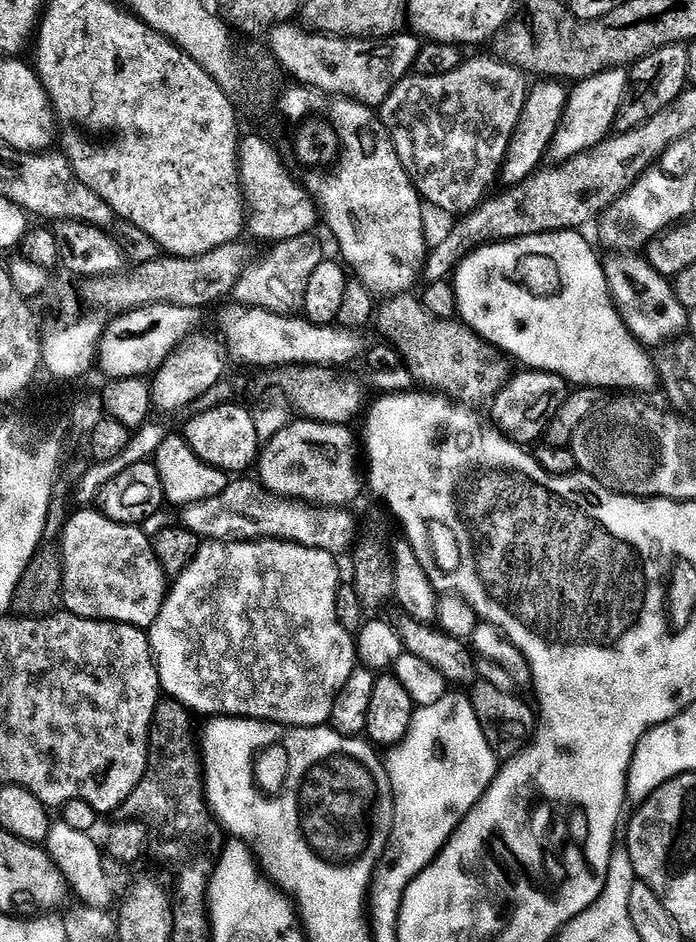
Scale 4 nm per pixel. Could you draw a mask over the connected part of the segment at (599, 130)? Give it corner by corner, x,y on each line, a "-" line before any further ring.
622,68
599,72
577,83
569,93
567,110
564,112
564,118
552,139
551,146
548,147
548,156
554,158
553,161
563,162
583,152
589,152
591,148
613,135
616,115
624,97
628,95
629,83
629,73

